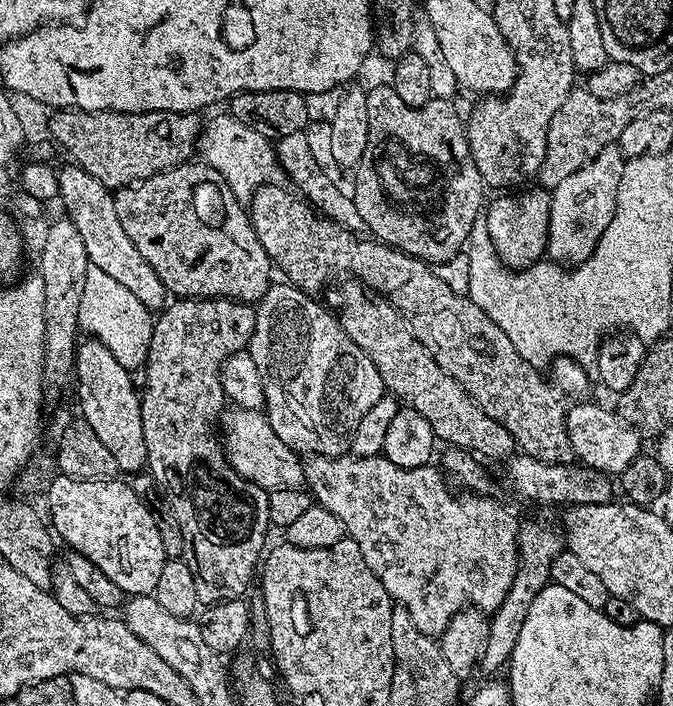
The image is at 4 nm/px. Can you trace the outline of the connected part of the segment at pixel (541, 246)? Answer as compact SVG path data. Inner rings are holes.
M539 186L529 192L500 194L492 205L486 208L483 217L498 258L509 270L523 270L532 267L547 253L548 231L550 230L551 195ZM516 195L517 196L512 196ZM541 255L541 256L540 256Z

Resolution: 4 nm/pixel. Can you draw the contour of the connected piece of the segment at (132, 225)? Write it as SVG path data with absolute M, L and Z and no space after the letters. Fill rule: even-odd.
M205 162L177 164L150 178L117 188L114 195L118 222L122 222L126 238L130 238L138 254L150 262L154 274L158 274L173 297L240 300L255 305L272 287L274 265L254 230L245 205L236 199L219 172Z

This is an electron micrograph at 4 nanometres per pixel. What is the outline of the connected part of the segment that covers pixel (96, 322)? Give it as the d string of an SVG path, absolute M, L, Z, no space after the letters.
M93 264L88 265L86 270L86 284L82 293L81 306L78 308L77 322L81 333L87 334L93 340L100 340L102 346L106 346L110 350L110 354L114 354L114 358L118 358L118 362L122 362L124 368L139 369L147 360L154 323L153 313L142 302L138 302L138 298L134 298L134 294L130 294L130 290L126 290L126 286L122 286L122 282L110 278L110 274L98 270L98 266Z

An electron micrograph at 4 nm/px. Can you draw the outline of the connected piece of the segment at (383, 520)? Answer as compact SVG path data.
M345 454L343 456L314 456L309 455L304 464L304 481L307 489L312 493L315 503L320 504L330 514L338 514L342 518L345 533L354 542L358 542L358 550L362 550L362 558L366 558L366 566L374 570L376 577L386 586L386 590L392 596L393 601L399 607L410 610L410 618L414 618L414 623L418 625L418 630L427 636L439 637L446 630L448 621L454 618L454 614L465 606L480 609L485 614L492 614L503 604L511 584L515 580L517 568L520 565L520 549L517 548L517 540L521 525L515 518L503 508L496 500L487 500L489 497L484 494L465 495L464 504L448 489L449 481L442 475L439 467L425 466L414 469L399 468L394 462L387 459L383 454L379 456L353 456Z

